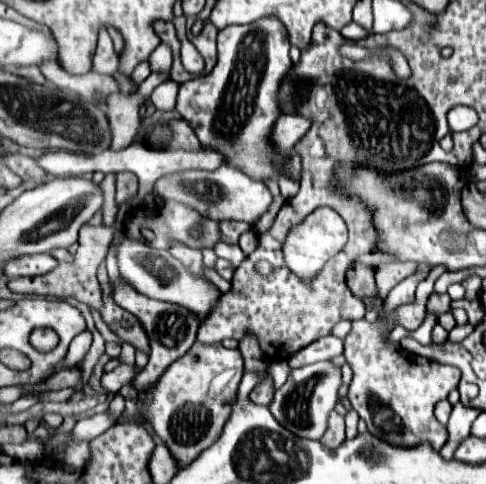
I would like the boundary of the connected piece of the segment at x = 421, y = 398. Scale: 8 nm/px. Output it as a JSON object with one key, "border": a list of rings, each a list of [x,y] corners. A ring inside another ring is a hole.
{"border":[[[435,278],[419,282],[417,300],[413,304],[397,306],[391,312],[385,312],[385,302],[379,298],[363,298],[367,310],[377,312],[375,322],[353,320],[351,332],[343,340],[343,356],[353,370],[353,380],[349,384],[347,398],[351,408],[367,422],[371,434],[379,438],[387,438],[387,442],[395,442],[399,446],[415,446],[423,440],[429,440],[435,450],[441,450],[447,442],[447,428],[437,422],[433,408],[439,400],[447,398],[451,390],[457,388],[461,370],[455,366],[439,364],[435,360],[411,354],[401,348],[399,342],[389,342],[389,332],[397,326],[407,331],[416,330],[425,316],[425,302],[433,292]]]}

